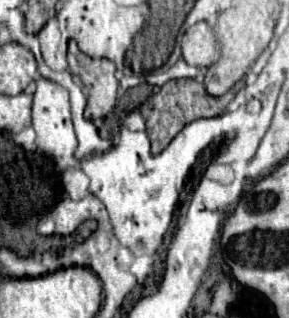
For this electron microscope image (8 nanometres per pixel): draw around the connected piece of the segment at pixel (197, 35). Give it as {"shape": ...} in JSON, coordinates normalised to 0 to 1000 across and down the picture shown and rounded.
{"shape":[[[713,69],[657,82],[630,113],[630,176],[664,208],[727,208],[754,189],[754,132],[734,88]]]}

